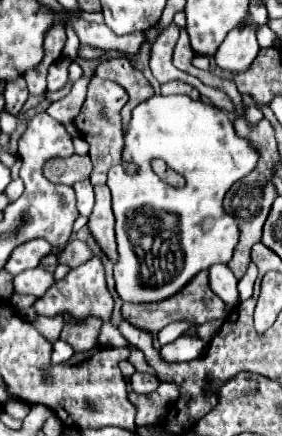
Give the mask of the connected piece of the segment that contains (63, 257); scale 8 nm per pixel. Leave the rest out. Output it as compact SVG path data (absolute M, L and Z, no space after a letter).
M71 240L57 256L53 256L53 254L45 256L45 258L43 258L43 260L45 260L43 266L53 268L53 264L67 264L67 266L75 268L75 266L87 262L91 256L93 256L93 252L91 252L89 246L85 246L83 240Z

